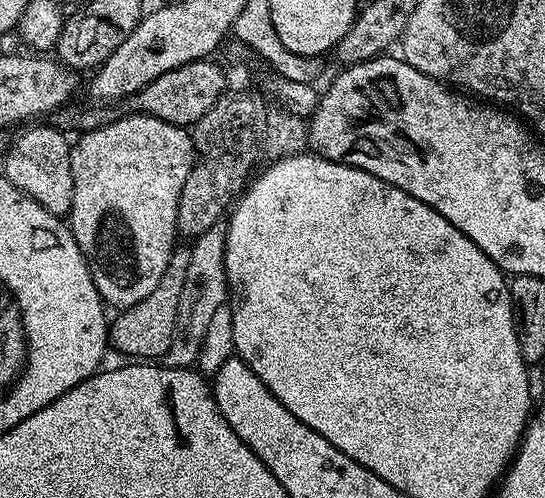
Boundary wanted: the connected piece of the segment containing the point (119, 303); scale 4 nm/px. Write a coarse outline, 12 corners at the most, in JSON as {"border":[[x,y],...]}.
{"border":[[124,114],[71,145],[70,227],[109,309],[178,244],[192,138]]}

